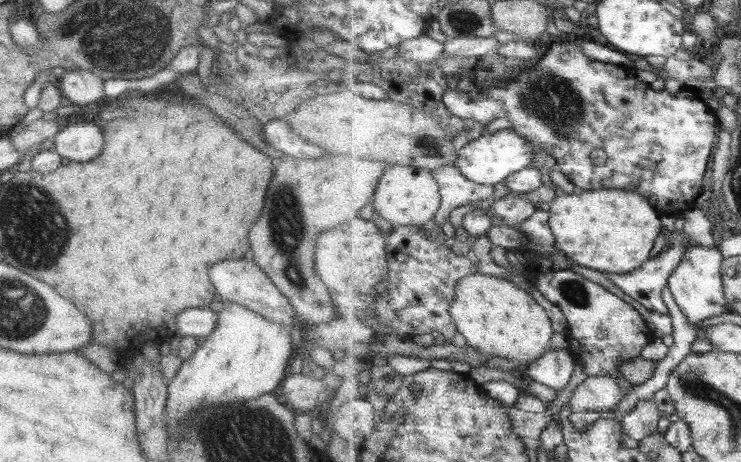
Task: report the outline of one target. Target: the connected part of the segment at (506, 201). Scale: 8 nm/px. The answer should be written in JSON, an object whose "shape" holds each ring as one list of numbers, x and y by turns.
{"shape":[[510,192,509,195,495,201,490,214,502,217,510,227,522,231,520,225,532,218,538,210,538,207,530,199,520,197,518,193]]}

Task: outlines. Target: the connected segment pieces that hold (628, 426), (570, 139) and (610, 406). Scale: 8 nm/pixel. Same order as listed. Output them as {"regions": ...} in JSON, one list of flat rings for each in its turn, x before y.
{"regions":[[[656,399,644,400,622,418,621,424,626,434,642,442,658,432,658,424,665,416]],[[560,43,554,44,550,48,550,52,546,56,541,56,540,60,527,69,519,70,513,74,509,80,504,80,502,84,497,86,488,86,488,88,481,89,473,87,469,90,446,90,444,94,444,102,447,108,459,116,462,120,472,119,485,125,498,120,498,118,508,118,510,120,510,128,518,131,522,137,528,139,528,143,532,145,532,149,536,152,543,151,550,154,556,159,561,171,577,186,577,190,602,190,612,188,626,188,626,190,636,190,644,196,648,196,648,200,662,212,672,212,670,216,677,216,686,213,690,209,696,207,696,200,702,196,704,192,704,178,708,172,708,164,712,162,712,154,714,154,714,146,718,140,718,134,721,130,720,120,716,115,716,110,712,109,703,99,687,98,685,93,678,92,671,94,663,89,661,91,652,89,648,82,642,82,636,79,636,74,631,71,629,67,618,64,608,64,590,58,584,52,583,45,576,45,574,43]],[[589,377,574,392,570,401,572,412,613,411,625,400,619,378]]]}

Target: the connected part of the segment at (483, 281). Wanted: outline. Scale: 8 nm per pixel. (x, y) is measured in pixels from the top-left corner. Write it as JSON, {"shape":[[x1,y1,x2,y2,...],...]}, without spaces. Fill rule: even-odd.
{"shape":[[480,272,463,278,451,313,470,347,480,349,484,355,520,363,518,371,525,377,525,370,552,350,554,324,548,310,536,302,532,293,508,278]]}

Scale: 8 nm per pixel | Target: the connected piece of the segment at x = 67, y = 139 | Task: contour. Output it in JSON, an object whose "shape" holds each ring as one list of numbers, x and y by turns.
{"shape":[[74,122,58,131,54,138,55,151,67,161,88,162,104,149,102,125,95,122]]}

